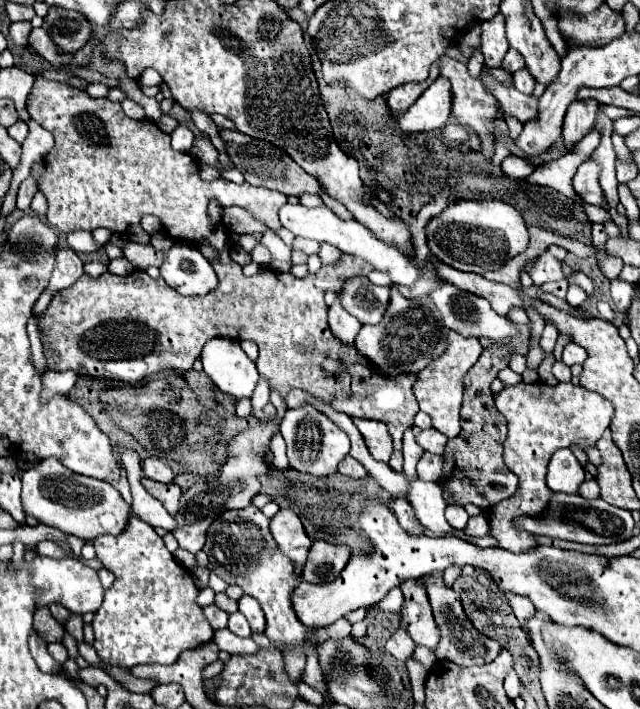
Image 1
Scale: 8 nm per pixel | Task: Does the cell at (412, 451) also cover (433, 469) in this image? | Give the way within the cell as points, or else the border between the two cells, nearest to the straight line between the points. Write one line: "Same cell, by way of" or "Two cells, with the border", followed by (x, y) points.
Two cells, with the border (418, 478), (416, 468), (418, 462), (421, 460), (421, 457), (423, 456), (424, 451)

